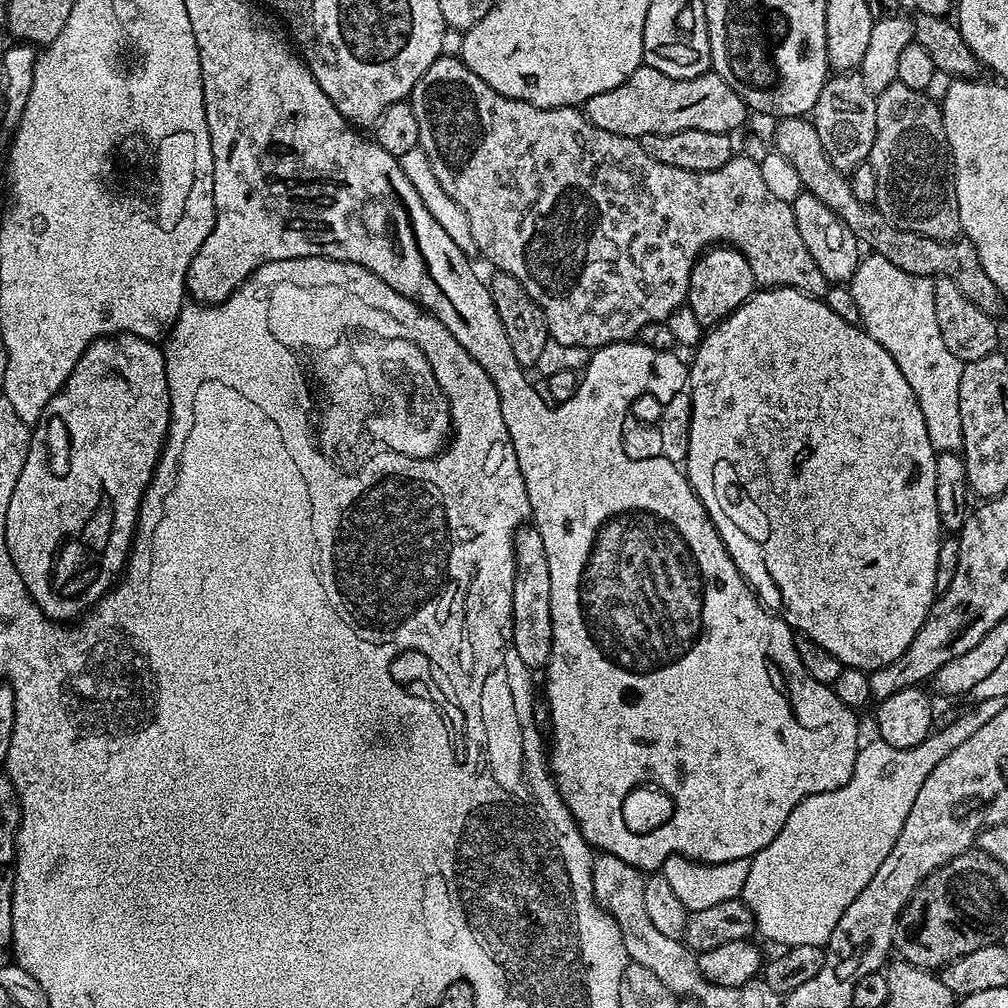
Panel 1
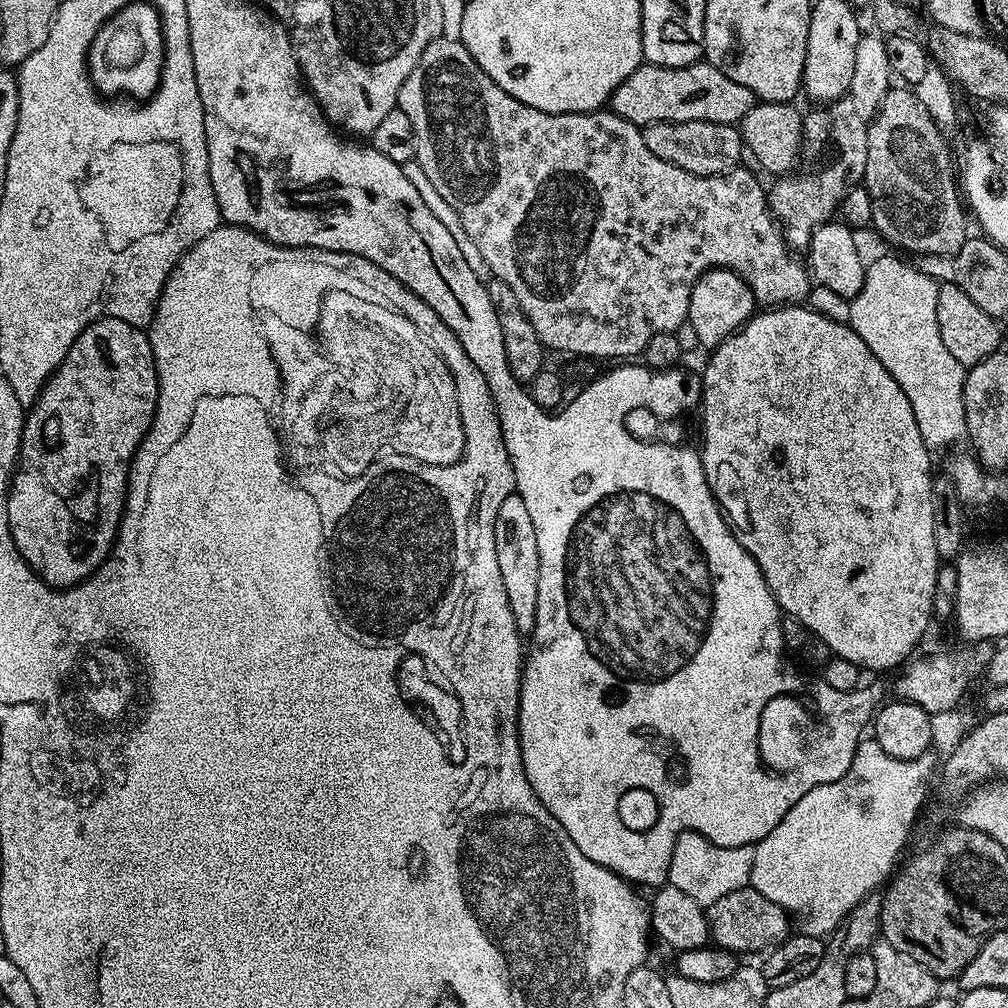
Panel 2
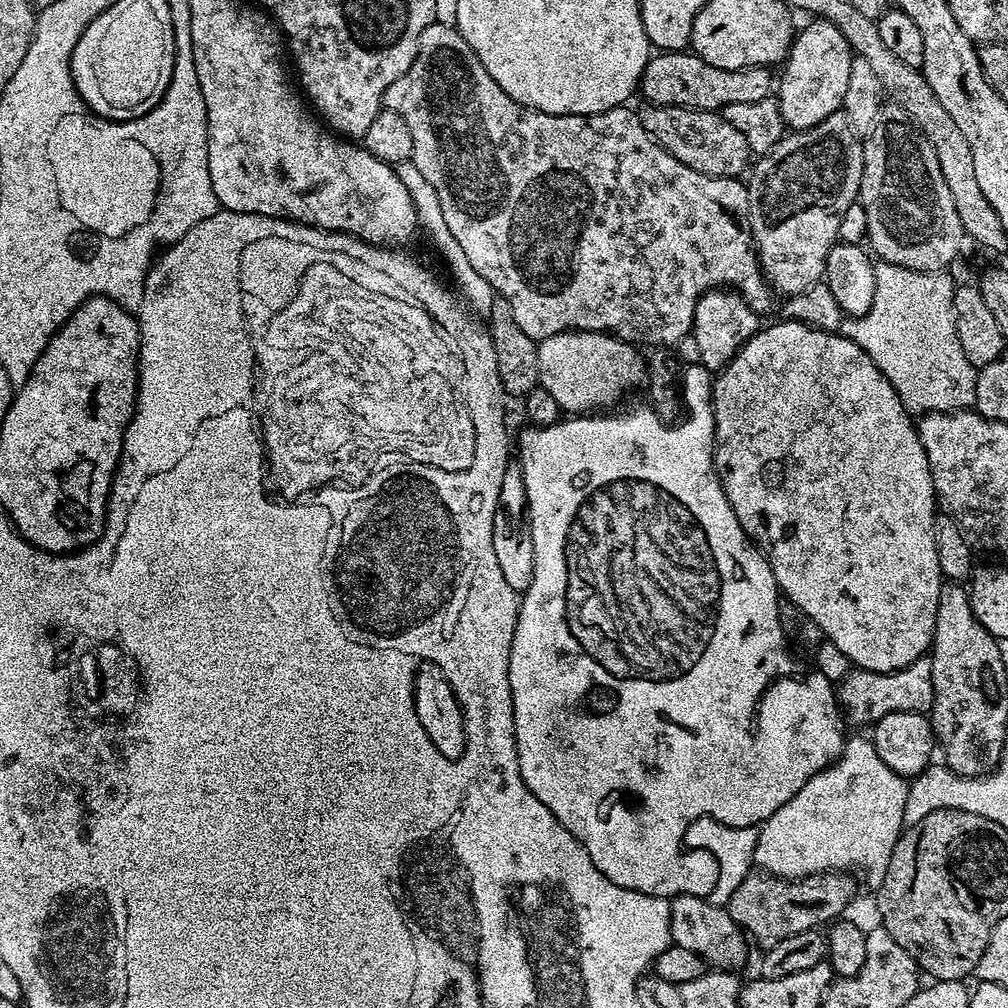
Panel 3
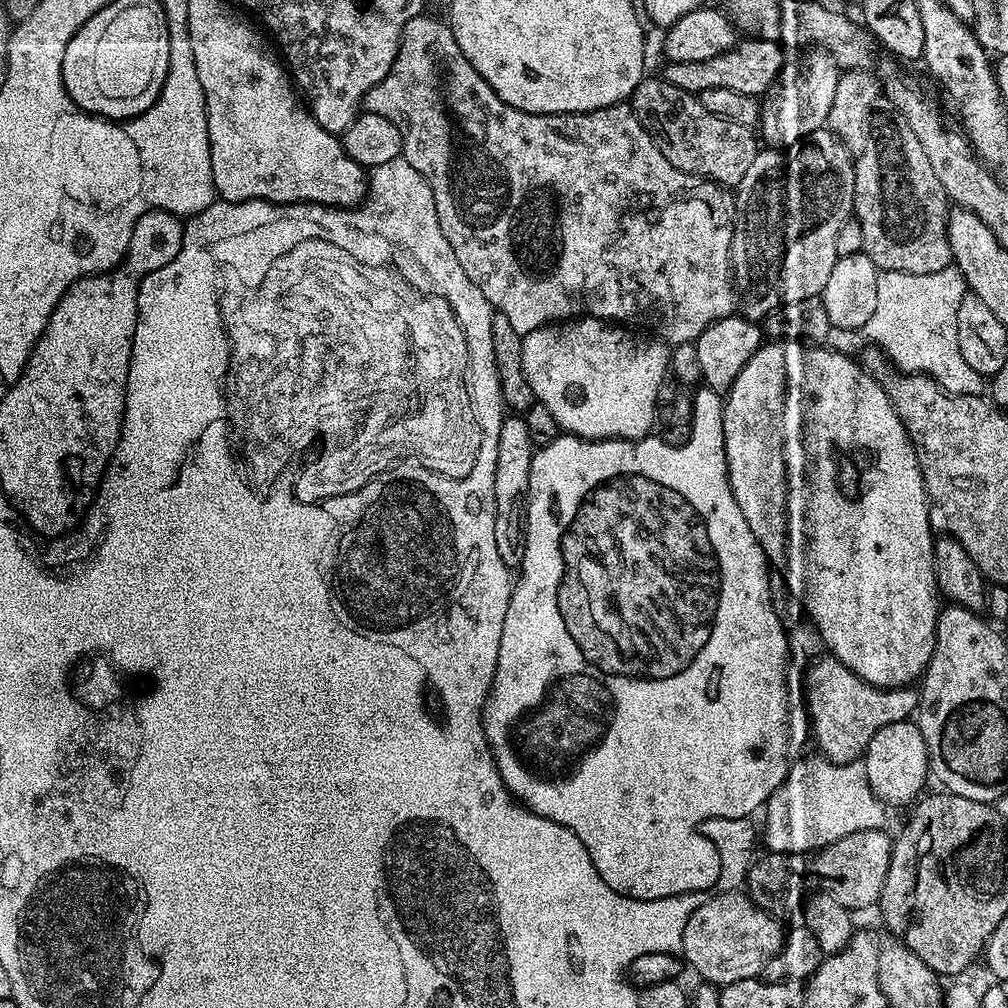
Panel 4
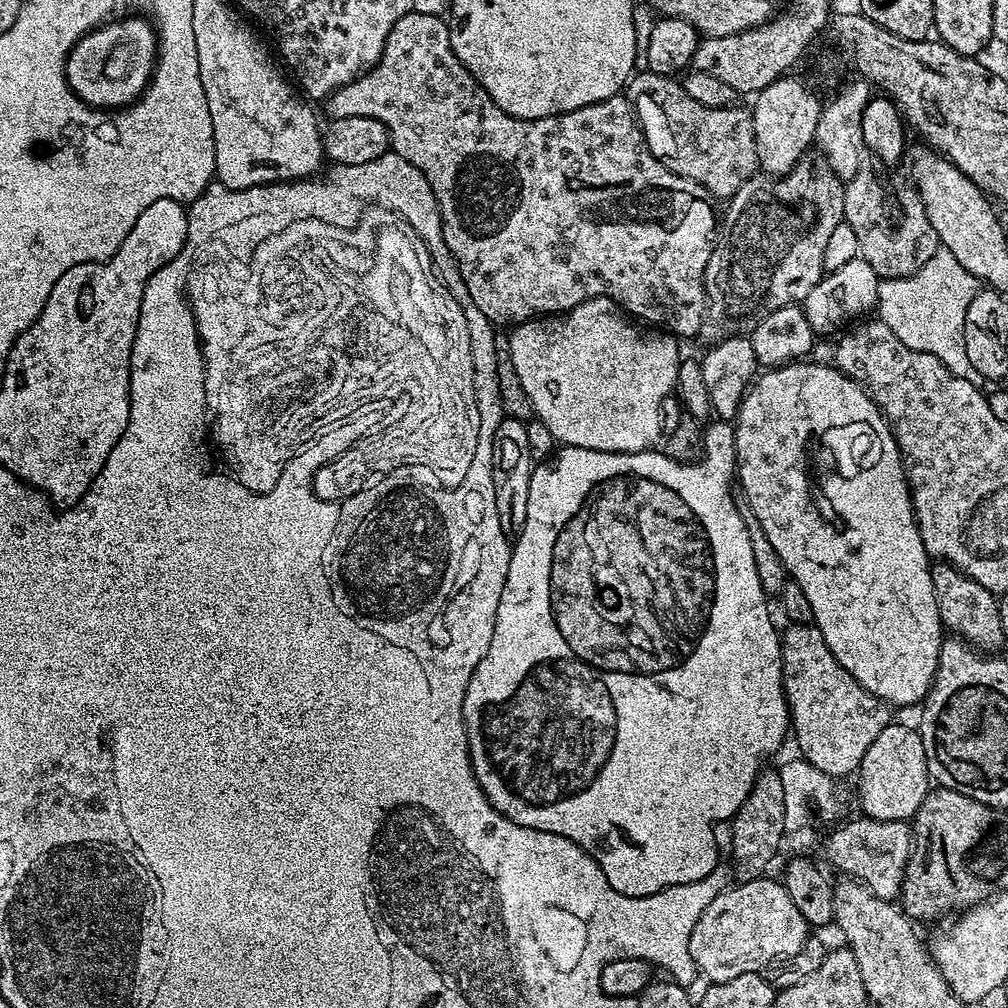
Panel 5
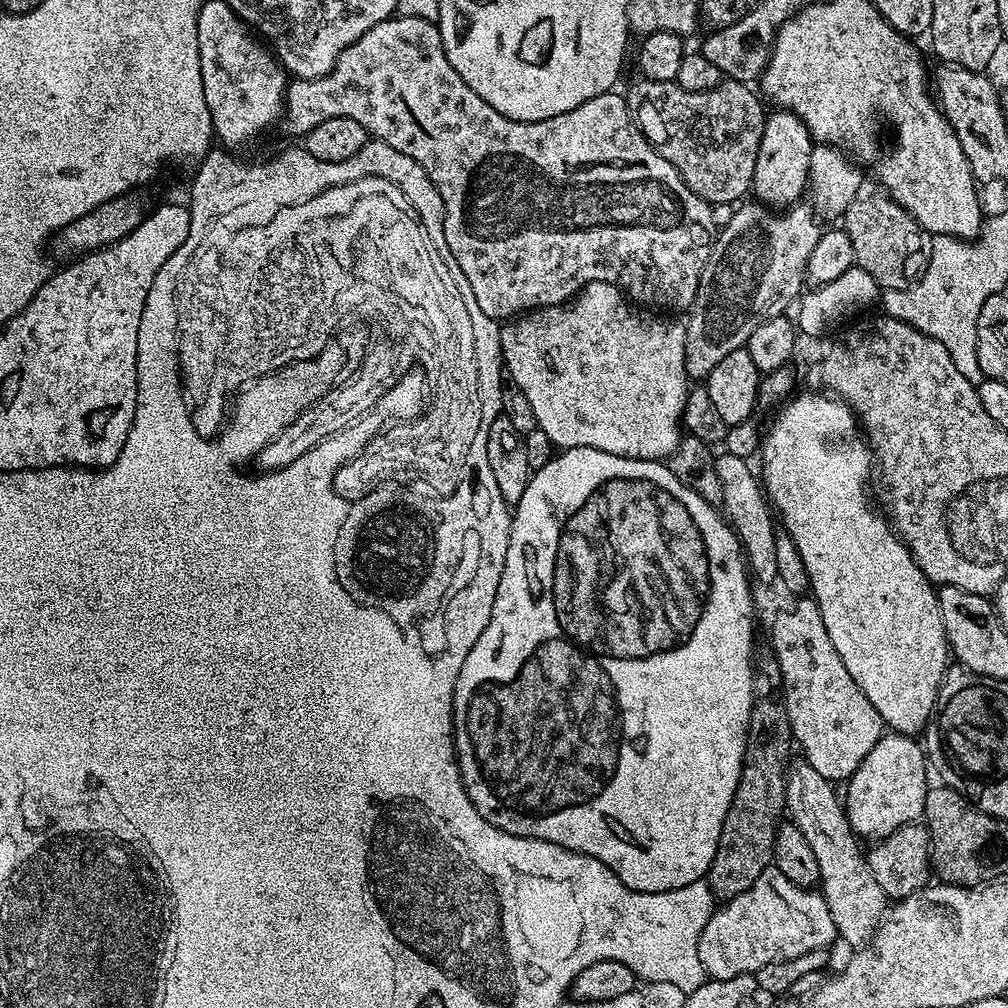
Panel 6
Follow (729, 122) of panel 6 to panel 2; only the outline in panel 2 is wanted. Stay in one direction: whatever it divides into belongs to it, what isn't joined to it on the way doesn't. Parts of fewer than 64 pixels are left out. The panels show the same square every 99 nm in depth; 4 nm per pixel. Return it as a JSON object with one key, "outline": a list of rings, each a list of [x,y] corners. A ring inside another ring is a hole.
{"outline":[[[658,122],[657,124],[645,124],[642,131],[646,146],[653,154],[658,154],[666,162],[686,170],[690,174],[699,176],[723,176],[725,172],[731,172],[741,163],[740,152],[745,151],[744,139],[740,137],[739,127],[731,124],[719,124],[718,122]]]}

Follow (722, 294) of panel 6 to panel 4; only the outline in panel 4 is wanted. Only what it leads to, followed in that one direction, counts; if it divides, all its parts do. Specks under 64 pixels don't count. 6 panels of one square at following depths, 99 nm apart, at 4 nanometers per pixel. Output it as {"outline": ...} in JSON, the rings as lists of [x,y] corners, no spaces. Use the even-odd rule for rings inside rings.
{"outline":[[[827,126],[814,130],[805,140],[789,148],[781,150],[768,146],[757,151],[750,170],[746,170],[742,182],[734,189],[736,221],[732,227],[728,263],[738,297],[739,315],[760,322],[779,304],[802,302],[802,298],[814,298],[823,293],[830,270],[834,270],[838,259],[834,246],[838,229],[853,215],[855,169],[853,153]]]}

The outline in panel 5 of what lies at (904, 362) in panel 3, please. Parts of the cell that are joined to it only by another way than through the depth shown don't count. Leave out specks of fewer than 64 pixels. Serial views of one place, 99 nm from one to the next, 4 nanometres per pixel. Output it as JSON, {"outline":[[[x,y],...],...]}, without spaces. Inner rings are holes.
{"outline":[[[943,246],[936,251],[934,258],[922,266],[913,276],[881,279],[878,290],[878,316],[894,334],[910,350],[922,350],[926,354],[934,354],[958,378],[966,378],[966,382],[980,386],[985,383],[982,374],[974,370],[970,358],[966,358],[966,310],[970,302],[974,302],[978,291],[978,281],[954,254],[950,254]]]}

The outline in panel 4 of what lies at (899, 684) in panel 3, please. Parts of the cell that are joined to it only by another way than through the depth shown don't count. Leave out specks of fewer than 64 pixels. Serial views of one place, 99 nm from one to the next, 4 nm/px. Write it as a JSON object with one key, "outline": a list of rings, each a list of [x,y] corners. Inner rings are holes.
{"outline":[[[831,654],[813,659],[809,664],[812,665],[809,666],[808,673],[802,676],[802,693],[803,699],[808,705],[810,736],[813,741],[816,739],[816,744],[820,747],[817,749],[823,756],[835,764],[860,760],[864,751],[870,746],[870,738],[874,738],[874,734],[878,734],[878,730],[882,730],[882,726],[890,726],[894,722],[909,719],[919,709],[920,693],[915,687],[875,688]]]}

